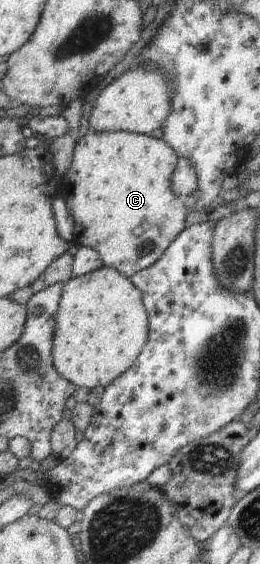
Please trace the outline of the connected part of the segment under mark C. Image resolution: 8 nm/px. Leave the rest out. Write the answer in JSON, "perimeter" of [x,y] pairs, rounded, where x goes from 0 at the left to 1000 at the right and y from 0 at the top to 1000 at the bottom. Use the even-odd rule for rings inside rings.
{"perimeter":[[[354,230],[331,241],[312,241],[285,261],[285,277],[277,291],[254,307],[250,317],[231,324],[231,340],[254,353],[273,379],[288,388],[292,399],[285,404],[288,431],[296,436],[331,436],[365,441],[388,452],[400,472],[415,472],[454,479],[488,493],[515,491],[527,484],[546,482],[550,477],[585,473],[619,459],[642,447],[642,441],[669,433],[673,424],[712,410],[712,392],[719,392],[719,379],[731,378],[731,369],[712,367],[700,360],[700,349],[669,342],[658,317],[669,314],[673,300],[685,298],[685,273],[631,250],[627,245],[596,246],[581,239],[527,238],[508,234],[450,232],[450,234],[373,234]]]}

